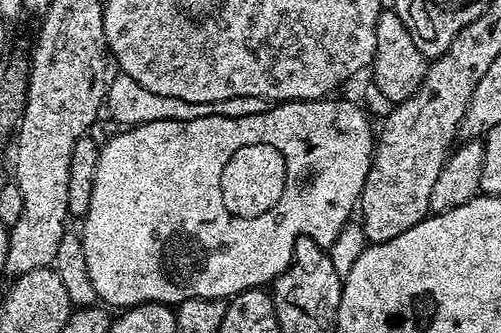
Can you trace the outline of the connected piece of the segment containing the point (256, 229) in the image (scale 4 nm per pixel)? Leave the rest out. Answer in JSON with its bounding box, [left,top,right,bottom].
[79,99,375,311]

